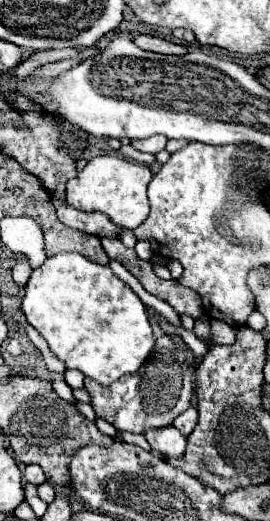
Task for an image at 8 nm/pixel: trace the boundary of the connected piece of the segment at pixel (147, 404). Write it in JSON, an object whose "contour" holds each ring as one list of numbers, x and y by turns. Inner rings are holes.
{"contour":[[151,319,155,331,155,347,143,367,133,375,123,375,109,387,95,383,93,379,85,379,85,389,91,395,91,405,97,417,109,421,117,431,145,433,149,429,163,429,173,423,177,415,187,411,191,405,191,373,187,369,187,359,193,357,191,351,179,351,177,345,159,331,155,319]]}

